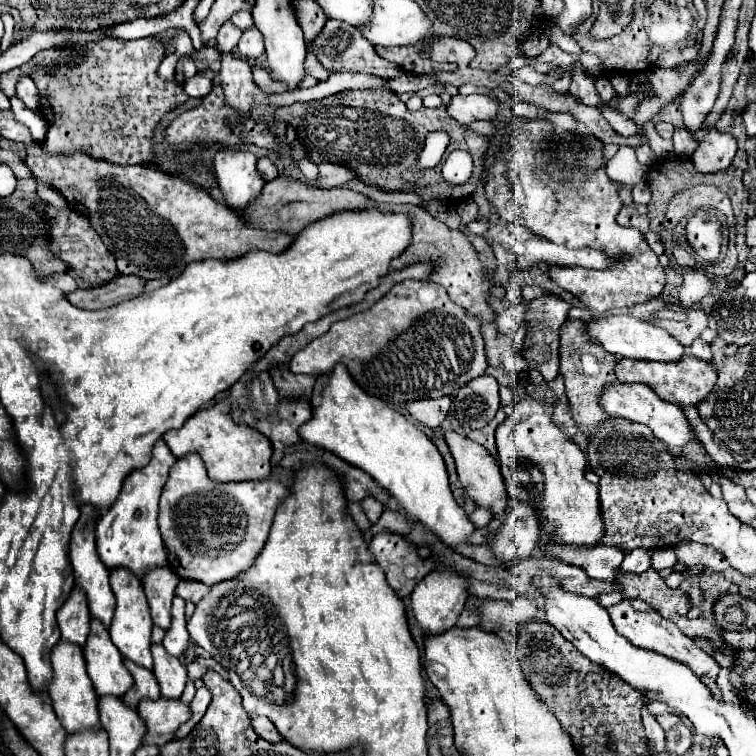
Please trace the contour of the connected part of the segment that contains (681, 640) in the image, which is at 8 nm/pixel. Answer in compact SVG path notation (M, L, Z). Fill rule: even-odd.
M624 599L624 603L620 603L620 609L608 609L612 623L616 627L616 631L620 635L624 635L632 645L636 647L644 647L648 651L656 651L668 659L680 661L684 665L688 665L700 679L702 677L710 677L710 679L718 679L718 671L720 665L714 661L714 657L706 651L702 651L692 639L688 639L684 633L680 633L680 629L674 623L668 623L668 619L662 619L662 615L650 607L648 603L640 601L640 599Z

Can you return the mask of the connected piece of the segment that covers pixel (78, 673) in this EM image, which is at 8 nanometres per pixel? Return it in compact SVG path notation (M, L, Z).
M58 641L56 647L52 649L52 667L54 667L54 681L50 683L50 699L54 703L54 711L66 729L66 733L82 733L82 731L98 731L100 729L100 715L98 715L98 695L92 687L92 681L88 679L86 673L86 663L82 657L82 649Z

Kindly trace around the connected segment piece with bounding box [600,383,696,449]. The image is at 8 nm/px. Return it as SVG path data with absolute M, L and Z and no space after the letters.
M614 383L612 387L608 387L600 399L600 405L604 407L604 411L608 411L612 417L622 417L634 423L642 423L646 427L650 427L650 431L664 441L670 449L682 449L688 443L696 441L690 421L686 419L684 411L672 403L664 403L656 397L656 393L650 391L648 385L642 383L632 383L632 385L622 385L622 383Z

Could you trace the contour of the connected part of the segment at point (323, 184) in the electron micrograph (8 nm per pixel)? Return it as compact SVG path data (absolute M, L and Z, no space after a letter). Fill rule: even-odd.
M322 163L322 165L318 165L318 169L320 169L320 177L316 179L316 187L320 187L320 189L340 187L348 179L356 177L354 171L348 171L346 167L334 165L334 163Z

